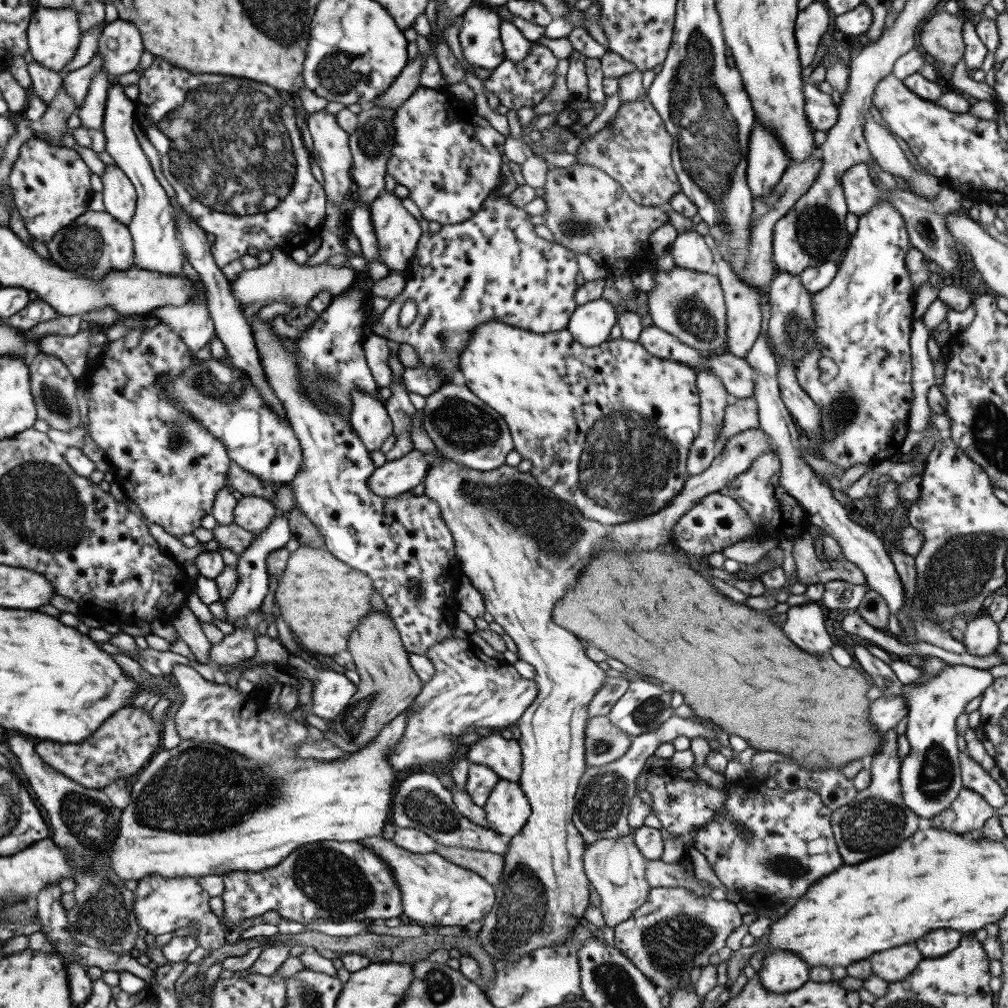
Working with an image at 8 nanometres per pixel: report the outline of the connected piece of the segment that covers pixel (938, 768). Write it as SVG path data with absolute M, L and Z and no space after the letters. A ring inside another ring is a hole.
M949 665L932 680L918 688L902 685L902 698L910 704L910 710L902 730L910 743L910 752L902 760L900 784L906 806L918 815L923 824L946 810L963 789L960 774L957 722L970 701L992 685L992 674L988 669L978 669L967 665Z

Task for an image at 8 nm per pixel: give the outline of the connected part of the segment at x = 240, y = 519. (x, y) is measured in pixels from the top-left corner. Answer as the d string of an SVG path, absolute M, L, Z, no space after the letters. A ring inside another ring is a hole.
M244 496L237 500L233 522L247 531L260 533L270 526L277 513L277 508L270 500L258 496Z

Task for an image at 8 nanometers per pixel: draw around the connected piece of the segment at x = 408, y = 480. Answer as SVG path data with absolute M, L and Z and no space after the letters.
M414 448L397 461L386 461L376 467L368 479L368 488L374 494L386 498L402 496L422 484L428 469L428 456Z

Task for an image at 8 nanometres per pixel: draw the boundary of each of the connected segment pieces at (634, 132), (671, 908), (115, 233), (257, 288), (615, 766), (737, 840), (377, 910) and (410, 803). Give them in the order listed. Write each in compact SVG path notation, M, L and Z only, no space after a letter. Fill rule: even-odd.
M646 94L632 102L622 103L614 119L578 147L575 164L587 164L605 172L617 180L627 195L638 205L666 206L670 203L670 199L681 191L681 184L674 170L671 157L672 143L672 137L666 130L661 116L652 106L649 96Z
M656 887L650 889L645 903L633 912L629 919L614 927L615 946L640 969L662 993L691 983L690 972L694 968L706 968L712 954L726 946L726 938L742 924L743 914L726 899L716 901L710 895L698 896L684 887Z
M87 211L82 216L78 216L76 222L71 227L62 229L47 244L50 251L50 258L56 266L60 266L66 272L75 270L78 274L83 274L88 280L102 280L108 272L126 272L135 265L134 246L132 246L132 236L128 226L116 221L110 214L104 212Z
M276 249L272 252L272 259L268 264L262 264L253 270L242 272L236 280L230 281L233 297L242 305L247 306L256 302L284 302L295 306L308 305L310 299L325 290L334 297L344 294L354 285L356 271L347 267L334 268L330 264L322 263L318 266L304 266L296 264L288 252Z
M673 715L664 724L660 724L658 730L632 737L632 744L622 758L618 758L606 766L587 768L579 780L578 790L575 794L577 803L573 817L574 827L583 836L585 844L589 845L602 839L626 836L631 833L631 828L627 822L631 800L634 799L634 795L642 791L637 790L637 776L647 760L656 753L660 744L672 743L677 736L687 736L691 740L696 737L702 737L706 740L717 738L720 731L726 732L722 727L718 727L706 719L697 718L696 721L693 721L691 718L684 719Z
M747 776L740 782L726 784L726 802L723 812L712 823L698 829L694 836L694 848L704 854L716 876L729 890L743 896L759 894L773 902L794 898L798 900L821 878L832 874L844 865L831 826L832 811L822 802L821 795L807 788L786 792L780 788L770 789L756 776ZM742 832L750 832L752 837L742 838Z
M324 840L303 844L276 866L260 872L229 872L222 877L225 887L221 897L225 906L224 918L229 927L270 911L276 911L281 918L304 924L314 919L388 919L402 917L404 912L393 868L358 841Z
M428 769L401 775L395 787L391 806L390 820L396 828L414 828L446 846L486 850L501 855L508 852L510 839L488 828L476 826L468 818L462 816L454 804L453 793Z

